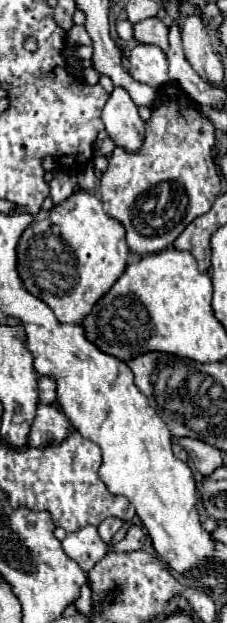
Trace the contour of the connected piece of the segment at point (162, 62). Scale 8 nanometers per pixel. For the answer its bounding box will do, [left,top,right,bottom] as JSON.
[130,45,168,89]

